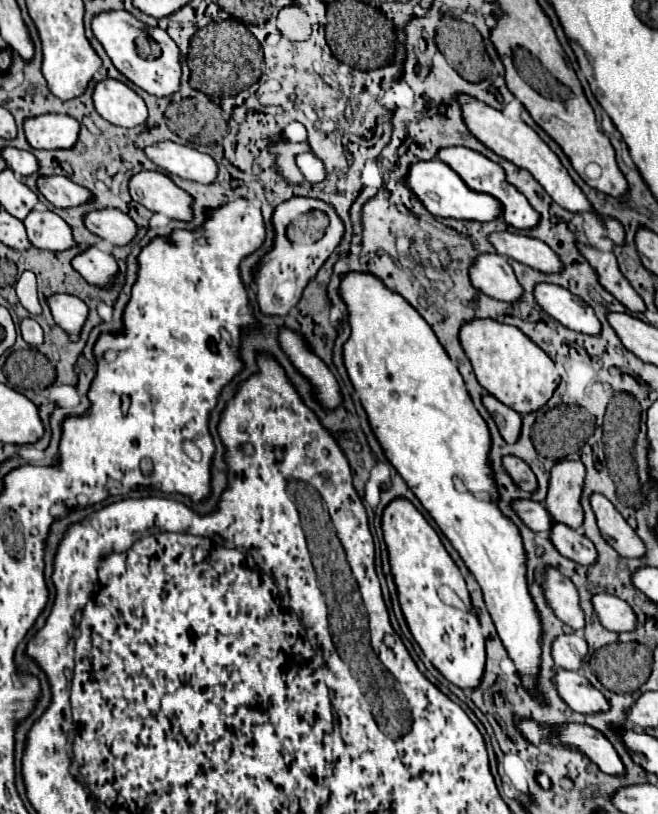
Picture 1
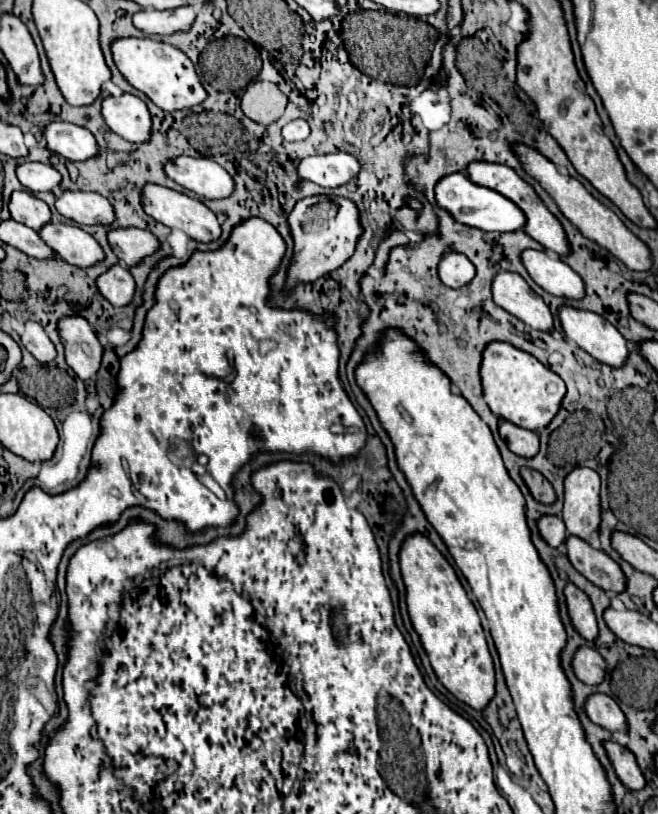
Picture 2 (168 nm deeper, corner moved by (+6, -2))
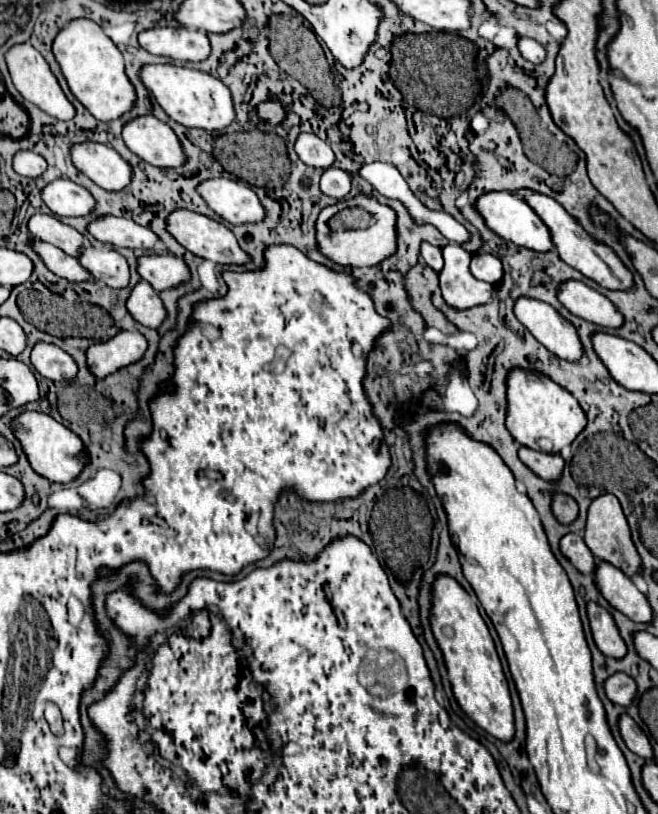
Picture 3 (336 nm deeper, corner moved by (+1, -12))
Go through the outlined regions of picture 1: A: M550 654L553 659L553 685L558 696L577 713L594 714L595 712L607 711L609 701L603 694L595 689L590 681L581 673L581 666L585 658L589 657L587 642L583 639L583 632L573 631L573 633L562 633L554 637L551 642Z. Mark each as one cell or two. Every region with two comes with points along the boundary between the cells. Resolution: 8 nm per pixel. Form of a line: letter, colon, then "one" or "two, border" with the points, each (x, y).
A: two, border (555, 666), (567, 668), (579, 671)

